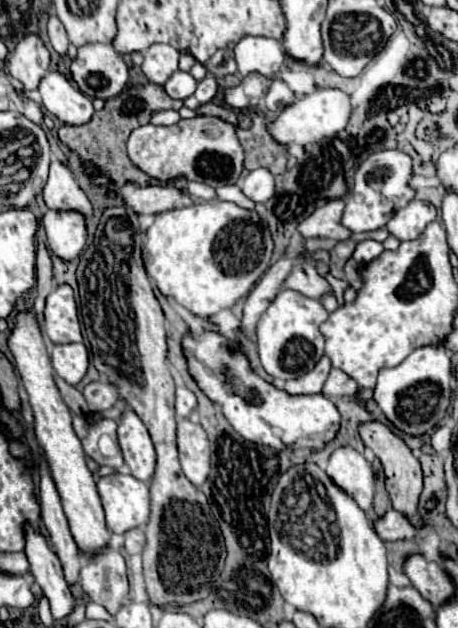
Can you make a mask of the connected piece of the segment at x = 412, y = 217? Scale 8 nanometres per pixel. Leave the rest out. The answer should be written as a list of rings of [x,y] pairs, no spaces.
[[[411,200],[405,208],[397,210],[393,218],[387,224],[387,230],[397,240],[415,240],[429,222],[433,222],[437,216],[435,206],[421,200]]]

